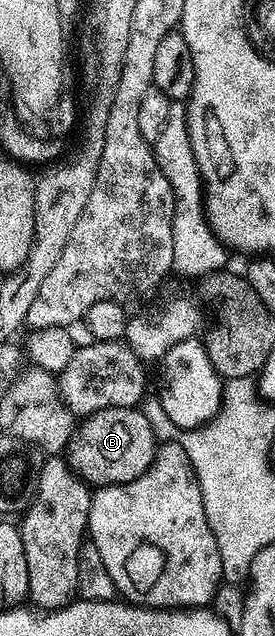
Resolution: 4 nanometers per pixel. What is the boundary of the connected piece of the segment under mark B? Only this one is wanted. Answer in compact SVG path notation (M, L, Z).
M132 406L104 408L77 427L68 447L68 461L83 482L94 488L119 486L136 480L154 463L154 426L140 411Z

